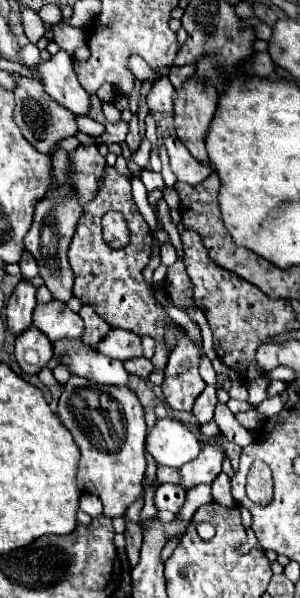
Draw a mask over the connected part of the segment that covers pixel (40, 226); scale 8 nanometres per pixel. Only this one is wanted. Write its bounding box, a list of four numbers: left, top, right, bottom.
[23,150,83,302]

